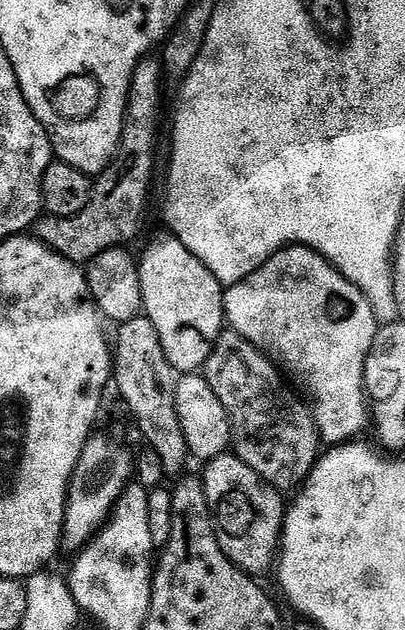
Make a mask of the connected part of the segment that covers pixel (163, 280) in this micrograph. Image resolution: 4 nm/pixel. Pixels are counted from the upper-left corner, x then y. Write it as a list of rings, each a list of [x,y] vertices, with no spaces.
[[[164,234],[160,240],[149,241],[147,249],[143,252],[143,257],[138,257],[137,263],[139,285],[143,291],[143,312],[153,322],[153,326],[157,330],[157,338],[161,338],[163,348],[169,342],[169,338],[173,336],[173,332],[207,332],[212,338],[218,335],[225,324],[224,289],[218,278],[178,238]]]

